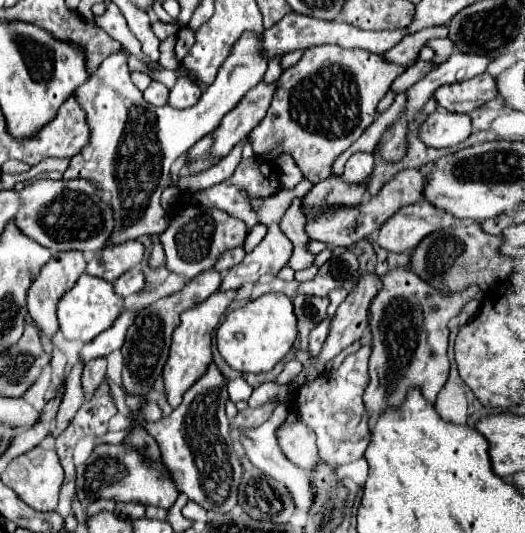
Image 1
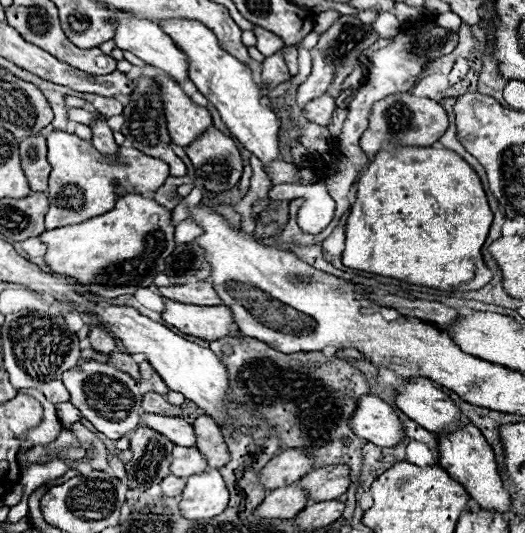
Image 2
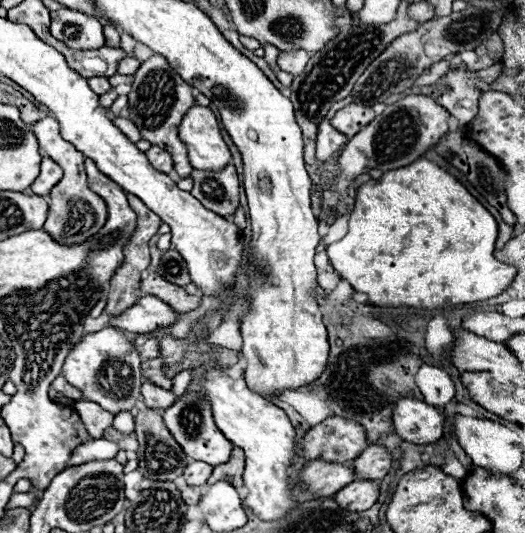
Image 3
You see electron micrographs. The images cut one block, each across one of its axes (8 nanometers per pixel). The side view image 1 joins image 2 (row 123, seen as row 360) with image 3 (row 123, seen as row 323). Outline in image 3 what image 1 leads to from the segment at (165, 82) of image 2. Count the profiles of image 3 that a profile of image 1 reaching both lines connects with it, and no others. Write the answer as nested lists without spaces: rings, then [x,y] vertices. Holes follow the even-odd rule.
[[[206,106],[190,108],[180,122],[180,138],[188,148],[188,158],[196,170],[220,172],[232,162],[232,152],[222,140],[218,120]]]

